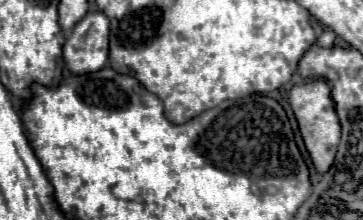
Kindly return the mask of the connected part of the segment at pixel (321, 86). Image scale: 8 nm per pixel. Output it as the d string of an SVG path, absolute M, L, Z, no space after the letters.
M310 80L306 84L298 84L290 90L290 106L298 120L304 144L306 144L306 148L314 160L314 166L320 174L324 174L332 166L336 148L340 142L340 120L338 120L330 90L332 90L332 86L326 80Z

